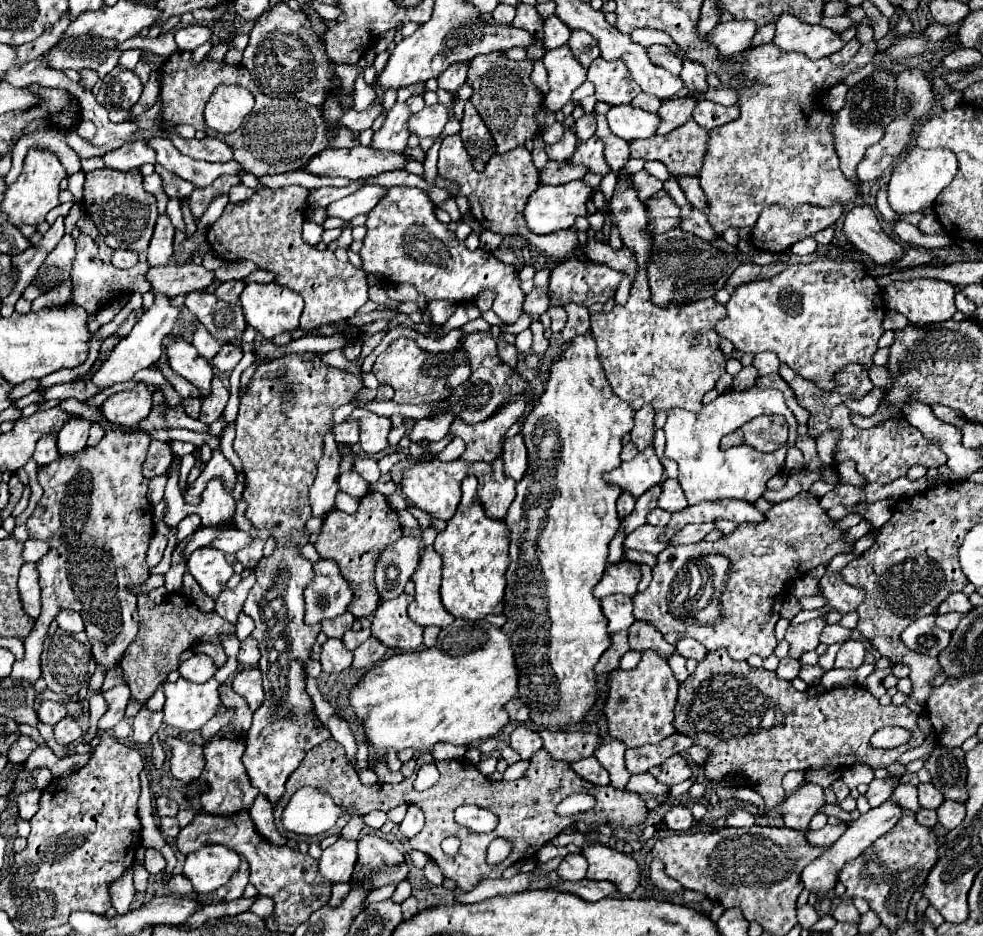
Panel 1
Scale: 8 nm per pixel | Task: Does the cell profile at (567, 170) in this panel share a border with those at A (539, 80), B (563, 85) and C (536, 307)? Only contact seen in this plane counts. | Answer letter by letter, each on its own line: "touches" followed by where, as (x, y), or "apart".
A: apart
B: apart
C: apart

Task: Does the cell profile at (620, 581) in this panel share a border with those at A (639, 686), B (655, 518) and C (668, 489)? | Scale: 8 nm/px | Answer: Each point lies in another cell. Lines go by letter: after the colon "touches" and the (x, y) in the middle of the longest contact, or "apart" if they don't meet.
A: apart
B: apart
C: apart

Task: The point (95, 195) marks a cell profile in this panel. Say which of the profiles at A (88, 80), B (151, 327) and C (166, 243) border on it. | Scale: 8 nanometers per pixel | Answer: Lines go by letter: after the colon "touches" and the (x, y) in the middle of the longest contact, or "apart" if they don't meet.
A: apart
B: apart
C: touches (151, 235)

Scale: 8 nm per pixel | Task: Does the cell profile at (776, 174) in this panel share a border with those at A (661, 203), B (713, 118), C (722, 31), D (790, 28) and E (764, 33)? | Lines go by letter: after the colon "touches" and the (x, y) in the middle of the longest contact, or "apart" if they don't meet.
A: apart
B: touches (729, 121)
C: touches (737, 52)
D: touches (799, 52)
E: touches (761, 45)

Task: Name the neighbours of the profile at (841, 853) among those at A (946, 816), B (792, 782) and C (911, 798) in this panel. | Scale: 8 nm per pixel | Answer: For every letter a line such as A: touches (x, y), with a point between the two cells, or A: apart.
A: apart
B: apart
C: touches (896, 802)

